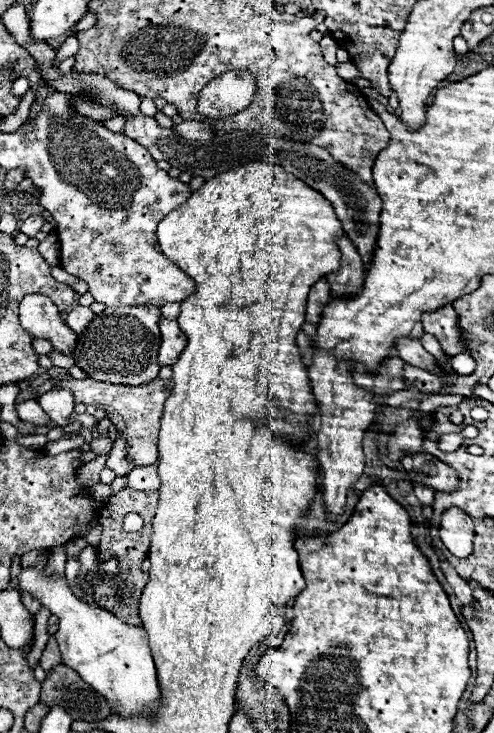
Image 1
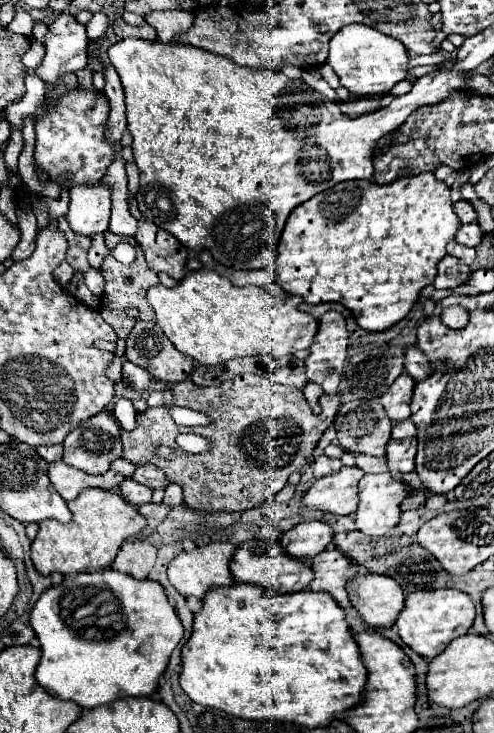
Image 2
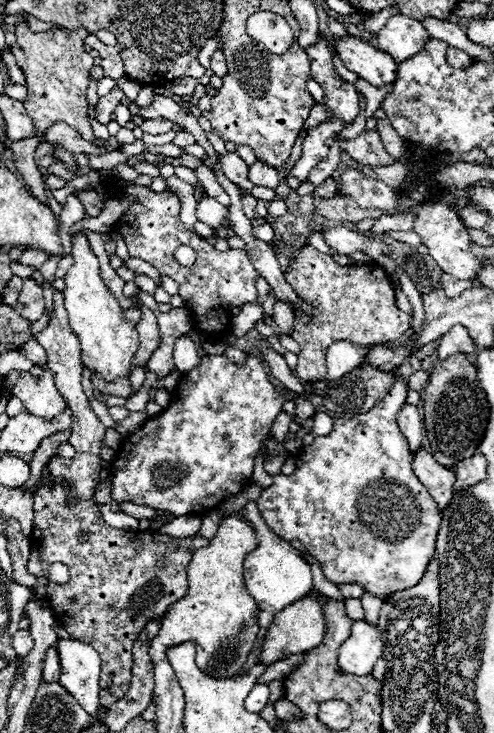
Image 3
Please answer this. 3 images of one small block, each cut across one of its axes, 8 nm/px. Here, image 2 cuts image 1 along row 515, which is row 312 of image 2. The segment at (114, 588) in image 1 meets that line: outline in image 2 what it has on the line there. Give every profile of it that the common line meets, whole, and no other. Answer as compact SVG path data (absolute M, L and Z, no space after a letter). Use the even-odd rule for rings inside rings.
M104 232L104 240L106 240L106 246L110 250L116 244L120 244L120 242L132 242L132 246L136 248L136 262L134 264L124 266L114 256L106 256L104 262L102 262L102 266L100 266L100 272L104 274L104 280L106 280L106 288L104 288L104 294L100 296L100 308L98 308L98 312L114 328L116 336L122 338L122 340L126 340L126 336L130 334L130 330L136 324L136 320L146 320L146 322L152 322L154 320L154 310L152 310L152 306L146 300L146 292L148 292L150 286L156 286L158 284L158 274L146 266L144 252L142 252L142 248L136 244L136 240L132 236L120 236L120 234ZM126 308L136 308L140 312L138 318L128 316L126 314Z

